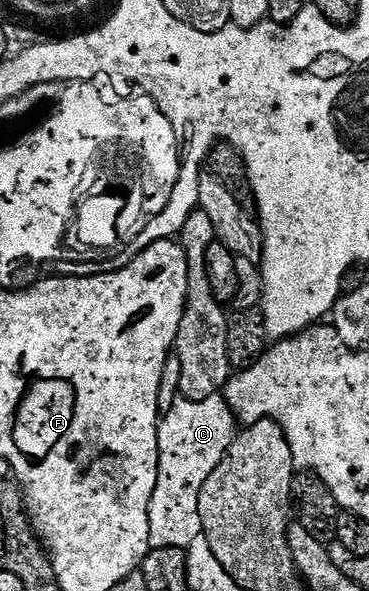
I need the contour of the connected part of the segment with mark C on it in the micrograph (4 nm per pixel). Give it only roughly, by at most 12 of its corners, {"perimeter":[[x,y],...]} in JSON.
{"perimeter":[[221,394],[155,430],[152,549],[202,537],[199,492],[238,430]]}

